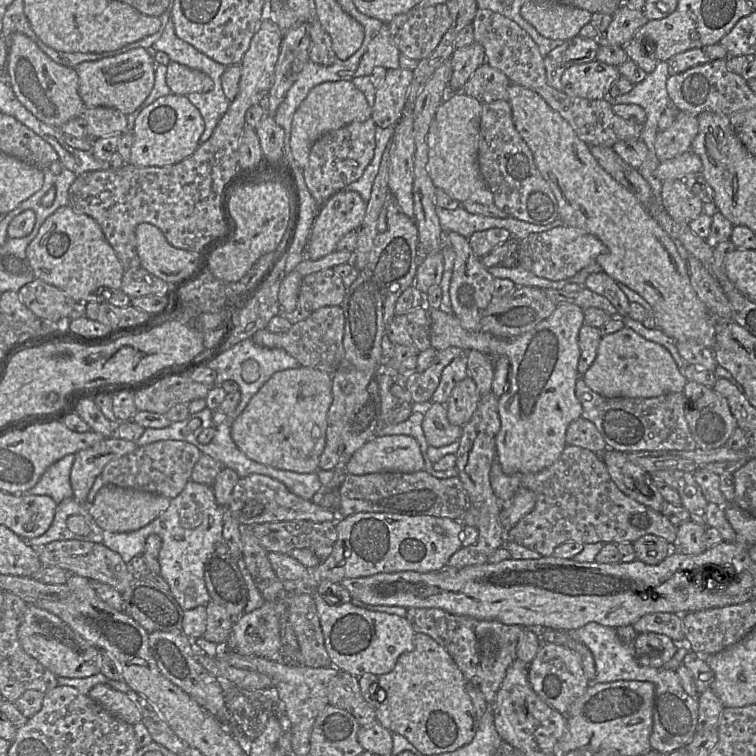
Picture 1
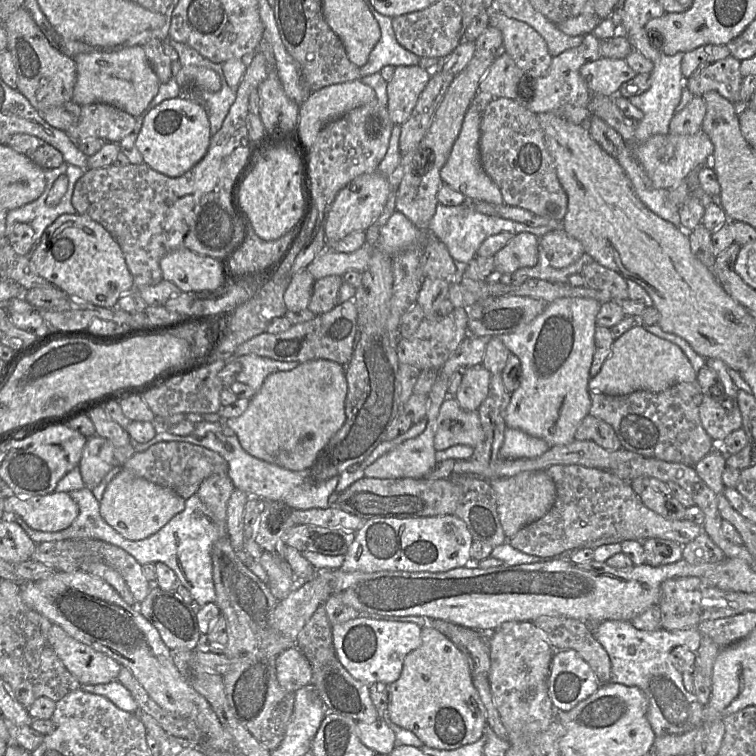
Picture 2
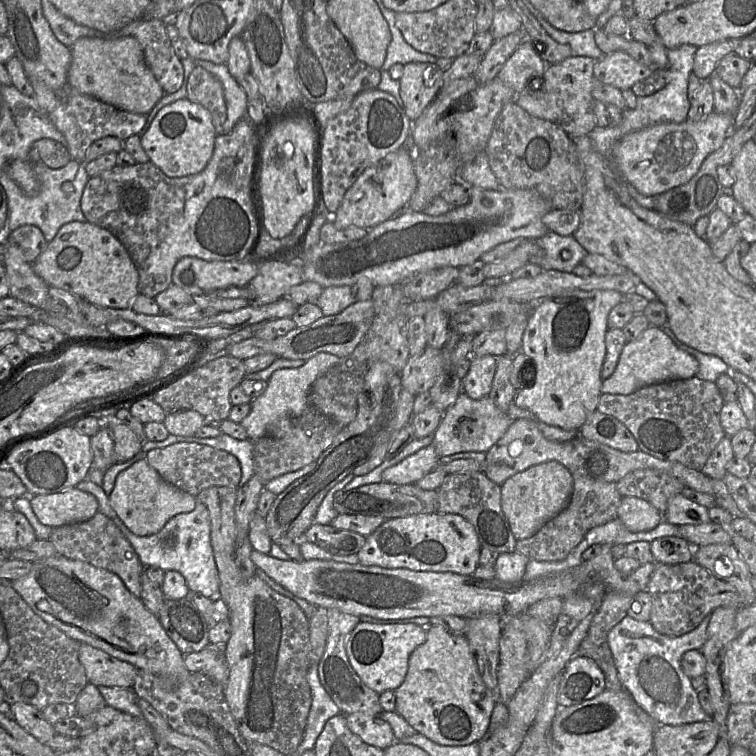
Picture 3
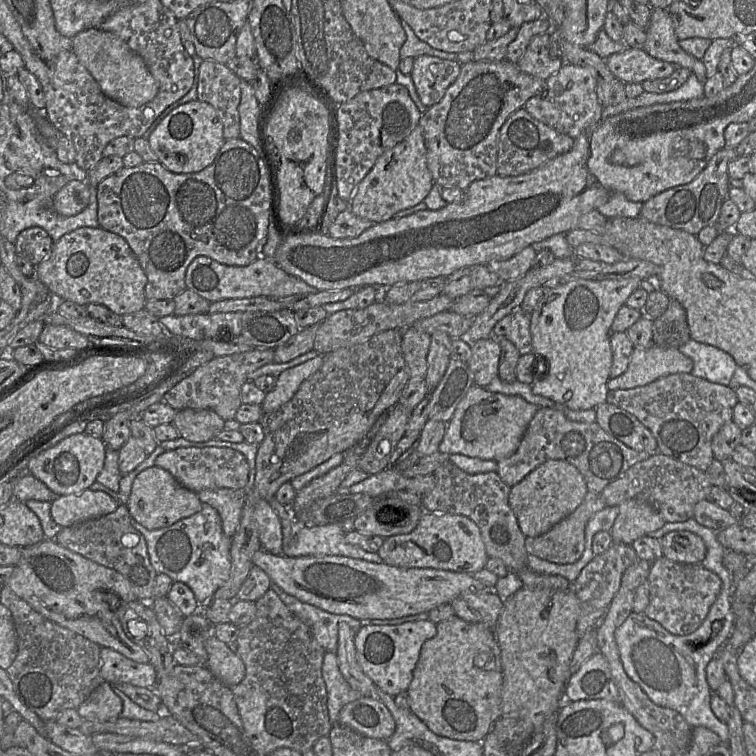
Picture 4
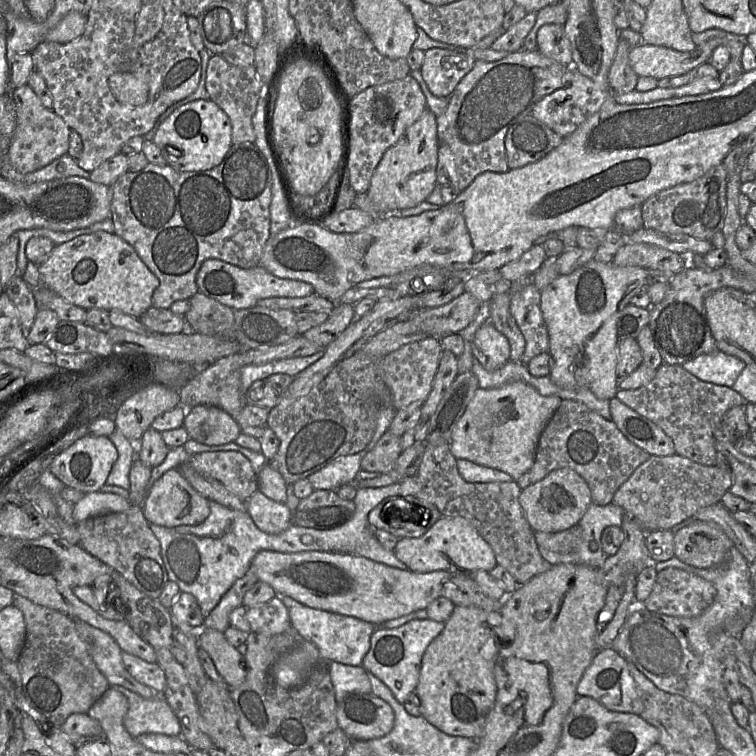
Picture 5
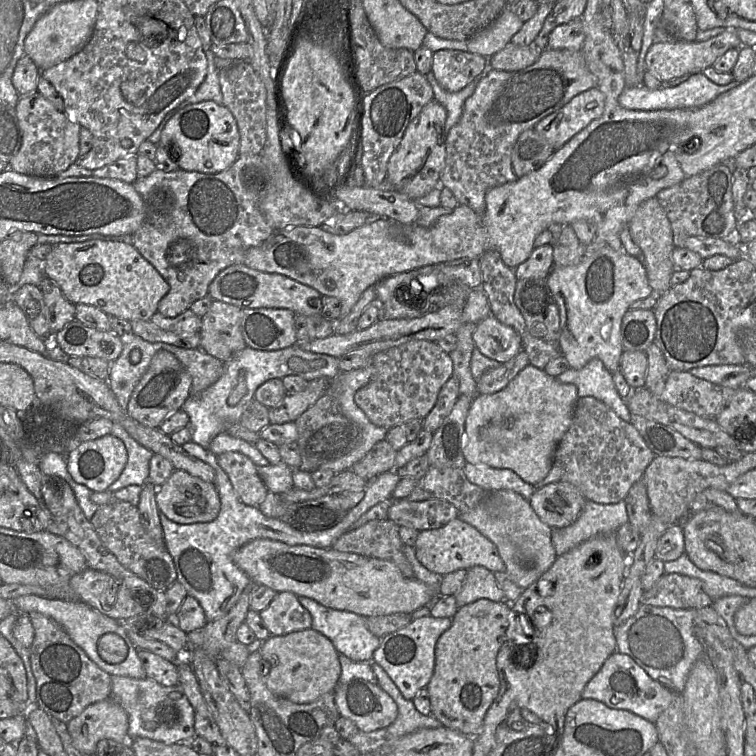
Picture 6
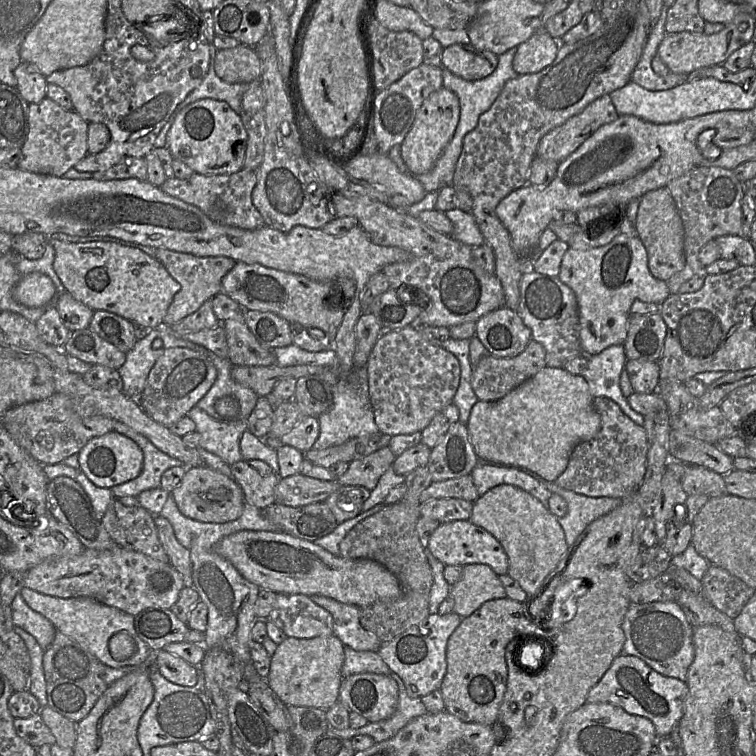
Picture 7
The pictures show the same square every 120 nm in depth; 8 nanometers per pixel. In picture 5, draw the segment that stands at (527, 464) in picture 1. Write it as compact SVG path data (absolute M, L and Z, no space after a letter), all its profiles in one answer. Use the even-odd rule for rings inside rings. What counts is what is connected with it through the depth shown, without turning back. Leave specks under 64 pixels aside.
M592 259L569 275L558 275L541 292L541 312L553 359L551 381L564 389L587 388L598 399L610 400L618 391L617 322L633 296L654 282L666 285L676 274L636 266L617 267Z

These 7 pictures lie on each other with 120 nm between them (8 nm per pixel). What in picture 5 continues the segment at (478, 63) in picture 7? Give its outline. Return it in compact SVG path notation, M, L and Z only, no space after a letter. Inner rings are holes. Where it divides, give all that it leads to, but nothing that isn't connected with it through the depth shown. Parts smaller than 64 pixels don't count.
M432 48L425 51L420 72L434 96L449 97L460 80L471 71L475 61L466 53Z

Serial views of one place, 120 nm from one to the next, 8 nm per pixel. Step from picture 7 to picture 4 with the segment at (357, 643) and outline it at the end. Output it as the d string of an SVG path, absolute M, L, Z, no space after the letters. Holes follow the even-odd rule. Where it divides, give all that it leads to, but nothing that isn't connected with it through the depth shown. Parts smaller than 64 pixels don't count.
M273 582L271 588L278 593L280 599L291 612L310 628L312 634L326 652L336 653L340 623L347 622L356 628L364 626L364 623L359 619L348 615L330 613L314 605L302 602Z

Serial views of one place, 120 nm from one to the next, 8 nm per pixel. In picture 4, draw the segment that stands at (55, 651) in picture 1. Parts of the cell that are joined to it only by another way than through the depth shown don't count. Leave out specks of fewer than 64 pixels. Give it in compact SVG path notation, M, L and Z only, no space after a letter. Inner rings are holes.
M102 647L100 652L101 675L112 685L129 683L135 686L154 688L158 673L152 663L139 663L120 652Z

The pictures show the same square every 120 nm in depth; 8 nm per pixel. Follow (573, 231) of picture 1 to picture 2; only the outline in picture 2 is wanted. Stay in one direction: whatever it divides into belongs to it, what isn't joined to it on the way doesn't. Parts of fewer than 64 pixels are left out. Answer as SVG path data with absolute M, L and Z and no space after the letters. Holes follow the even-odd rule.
M563 228L550 231L539 238L549 264L562 269L576 262L584 253L584 247L577 239L568 235Z

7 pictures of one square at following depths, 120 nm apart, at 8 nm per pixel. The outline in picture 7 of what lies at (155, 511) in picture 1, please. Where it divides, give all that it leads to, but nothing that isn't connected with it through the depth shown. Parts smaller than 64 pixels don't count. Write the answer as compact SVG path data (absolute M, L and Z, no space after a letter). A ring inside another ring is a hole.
M205 465L186 468L182 481L173 489L170 496L184 516L206 523L236 520L242 515L246 504L243 490L233 478Z

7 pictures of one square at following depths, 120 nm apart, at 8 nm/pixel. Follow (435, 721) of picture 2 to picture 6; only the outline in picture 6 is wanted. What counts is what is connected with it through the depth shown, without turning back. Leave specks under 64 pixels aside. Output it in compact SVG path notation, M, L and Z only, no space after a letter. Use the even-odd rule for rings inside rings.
M479 599L459 607L452 624L438 639L434 673L426 689L431 714L442 726L461 734L476 737L482 730L487 710L497 698L500 679L496 660L506 640L510 603Z

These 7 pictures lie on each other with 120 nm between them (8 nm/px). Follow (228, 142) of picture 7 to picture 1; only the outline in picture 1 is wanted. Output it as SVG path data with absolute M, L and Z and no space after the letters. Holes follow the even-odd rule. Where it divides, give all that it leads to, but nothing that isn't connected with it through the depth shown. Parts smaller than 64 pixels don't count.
M171 94L160 97L145 107L135 120L129 164L136 167L167 167L179 163L197 150L204 128L200 111L186 96Z

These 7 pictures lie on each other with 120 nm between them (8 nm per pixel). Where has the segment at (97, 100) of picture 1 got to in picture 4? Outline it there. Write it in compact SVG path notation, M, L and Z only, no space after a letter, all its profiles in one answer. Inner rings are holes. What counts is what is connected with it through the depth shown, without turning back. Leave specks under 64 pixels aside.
M96 28L84 30L72 38L72 48L81 64L89 71L108 98L125 107L137 108L156 97L158 83L144 60L114 33Z

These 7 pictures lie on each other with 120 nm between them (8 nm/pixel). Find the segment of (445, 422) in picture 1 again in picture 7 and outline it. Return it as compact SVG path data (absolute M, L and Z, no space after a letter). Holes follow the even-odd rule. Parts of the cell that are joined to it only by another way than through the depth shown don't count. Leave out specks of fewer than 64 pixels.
M544 367L533 377L529 378L521 385L513 389L503 398L496 401L478 400L471 409L470 417L466 425L470 442L474 448L475 454L480 461L494 463L495 465L511 466L519 468L537 479L546 481L556 480L567 468L569 458L574 448L583 441L592 439L600 430L601 417L593 407L594 396L590 393L588 382L580 374L571 374L564 368Z

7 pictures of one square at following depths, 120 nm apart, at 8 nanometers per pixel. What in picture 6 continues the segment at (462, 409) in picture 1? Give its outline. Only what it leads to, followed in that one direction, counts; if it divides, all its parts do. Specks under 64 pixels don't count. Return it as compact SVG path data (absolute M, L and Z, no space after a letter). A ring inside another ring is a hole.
M492 314L476 324L473 342L480 352L493 360L505 363L522 349L522 337Z

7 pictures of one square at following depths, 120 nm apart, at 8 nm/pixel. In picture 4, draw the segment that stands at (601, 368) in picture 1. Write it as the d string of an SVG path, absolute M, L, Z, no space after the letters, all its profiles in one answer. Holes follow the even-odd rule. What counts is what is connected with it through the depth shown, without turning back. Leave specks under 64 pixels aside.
M655 344L648 348L635 348L631 354L626 371L617 378L609 379L607 388L609 391L633 389L645 386L670 374L690 373L692 369L692 359L676 348L660 347Z

